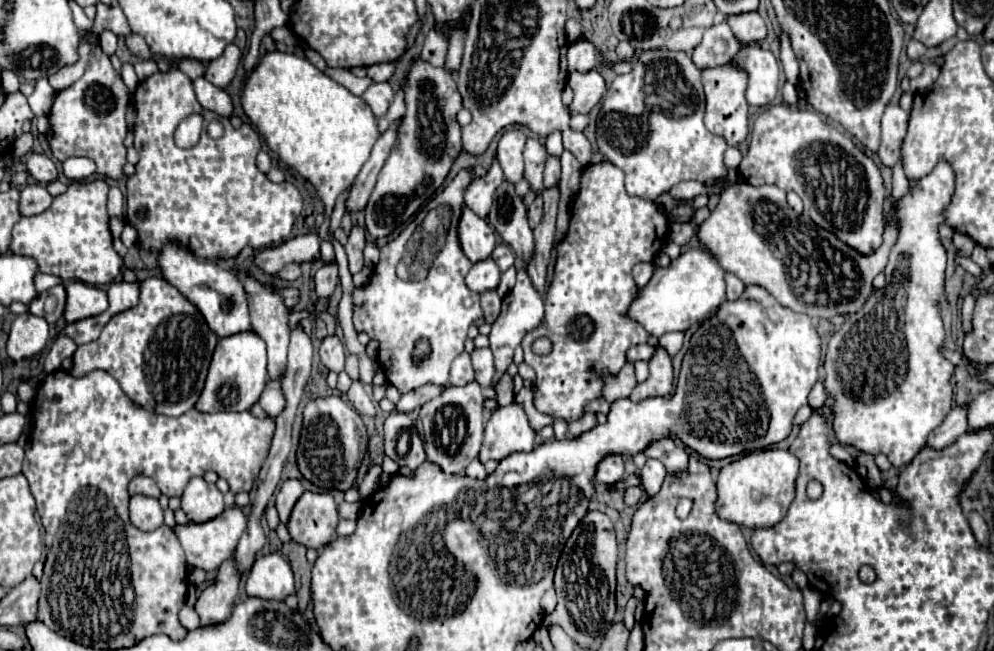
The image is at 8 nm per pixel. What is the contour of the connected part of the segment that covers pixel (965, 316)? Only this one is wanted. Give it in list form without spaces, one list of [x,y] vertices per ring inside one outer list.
[[[966,295],[964,297],[964,305],[962,305],[962,329],[964,329],[964,333],[968,335],[968,333],[972,333],[970,329],[972,329],[972,313],[974,313],[974,297],[972,295]]]

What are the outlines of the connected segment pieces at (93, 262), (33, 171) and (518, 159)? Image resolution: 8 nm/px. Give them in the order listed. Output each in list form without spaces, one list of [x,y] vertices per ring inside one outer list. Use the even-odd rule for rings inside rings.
[[[104,179],[72,181],[68,189],[40,215],[22,217],[12,229],[10,251],[34,257],[42,273],[52,273],[64,281],[84,281],[104,285],[118,279],[122,271],[120,255],[112,247],[106,213],[108,185]]]
[[[30,153],[26,165],[28,165],[28,173],[32,175],[32,179],[36,179],[42,185],[48,185],[50,181],[56,179],[56,165],[44,153]]]
[[[516,129],[506,131],[498,143],[498,161],[502,165],[506,181],[512,185],[516,185],[524,173],[524,161],[522,161],[524,143],[526,143],[524,133]]]

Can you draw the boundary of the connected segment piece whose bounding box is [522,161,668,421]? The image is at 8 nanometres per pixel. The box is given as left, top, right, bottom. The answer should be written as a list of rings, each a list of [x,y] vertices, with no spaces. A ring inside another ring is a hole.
[[[602,161],[602,163],[592,163],[592,165],[586,165],[582,169],[582,181],[580,181],[580,189],[578,193],[574,195],[572,199],[572,205],[570,205],[570,227],[568,227],[568,233],[566,237],[556,245],[556,251],[558,251],[558,259],[556,259],[556,267],[554,267],[554,279],[548,287],[548,293],[546,293],[546,299],[544,299],[544,305],[546,305],[546,315],[544,315],[544,321],[542,321],[542,327],[534,329],[532,333],[528,333],[522,341],[522,349],[524,349],[524,363],[528,363],[534,371],[536,371],[536,387],[538,391],[534,393],[534,405],[540,413],[546,413],[550,415],[552,419],[564,419],[564,421],[576,421],[582,417],[584,413],[584,405],[590,403],[592,399],[598,399],[600,397],[600,389],[602,389],[602,373],[618,373],[622,369],[622,365],[626,363],[626,349],[632,347],[632,345],[638,345],[638,343],[646,343],[648,339],[648,333],[646,329],[630,319],[628,315],[628,307],[630,303],[638,297],[638,287],[632,279],[632,267],[636,263],[642,263],[642,261],[654,261],[654,257],[660,253],[662,245],[664,245],[664,239],[668,235],[668,217],[666,213],[654,203],[654,201],[644,201],[640,197],[630,197],[626,193],[626,187],[624,187],[624,171],[618,169],[616,165],[608,163],[608,161]],[[538,337],[548,337],[552,341],[552,351],[544,357],[540,355],[534,355],[532,353],[532,343],[538,339]]]

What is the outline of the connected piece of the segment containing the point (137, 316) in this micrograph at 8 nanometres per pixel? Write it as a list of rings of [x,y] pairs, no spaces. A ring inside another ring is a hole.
[[[150,277],[140,283],[140,303],[116,315],[100,333],[100,337],[92,343],[80,345],[74,353],[74,365],[72,365],[72,375],[82,377],[88,375],[96,369],[108,371],[122,387],[122,391],[140,407],[148,411],[156,411],[162,415],[182,415],[190,407],[196,405],[204,379],[208,373],[208,365],[212,359],[212,353],[216,349],[218,337],[216,333],[206,325],[202,313],[198,311],[196,305],[192,305],[174,285],[170,285],[166,279]]]

